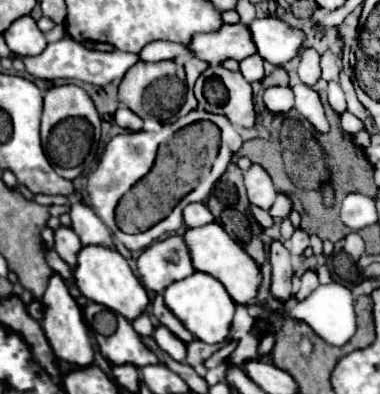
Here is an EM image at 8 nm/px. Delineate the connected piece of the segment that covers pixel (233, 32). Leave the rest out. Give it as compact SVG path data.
M223 24L215 32L195 34L187 48L211 66L217 66L227 58L243 60L257 52L257 48L253 48L253 40L249 40L249 28L245 24Z

